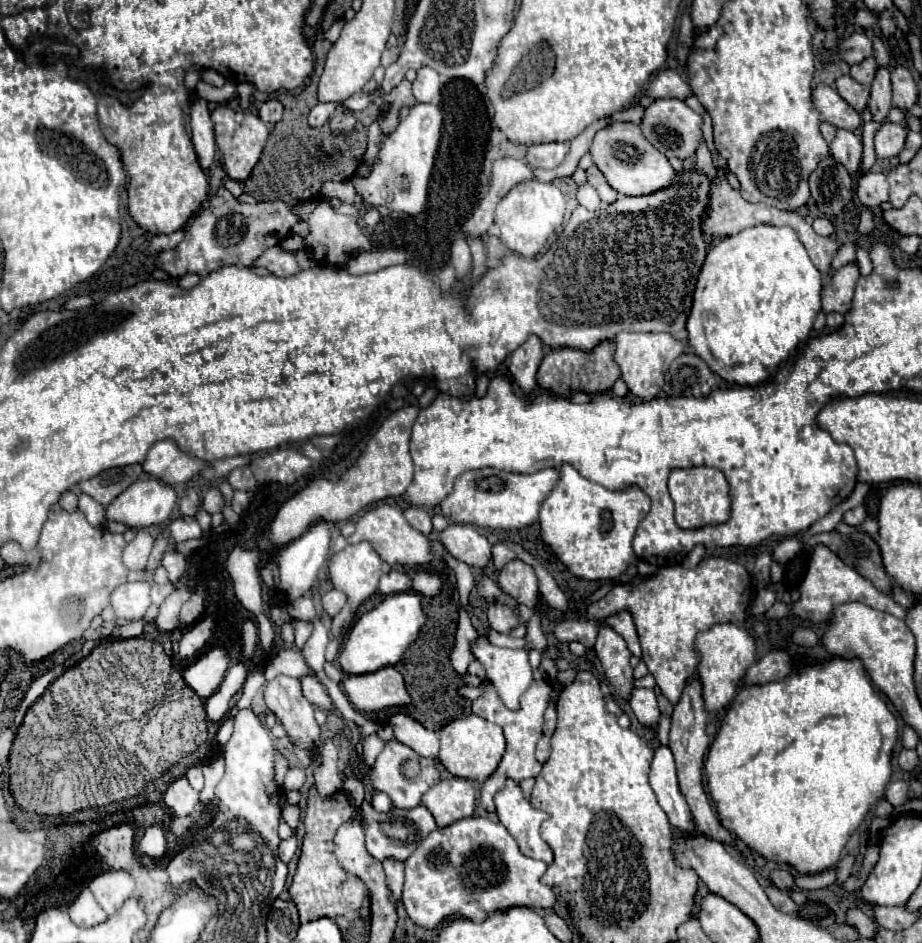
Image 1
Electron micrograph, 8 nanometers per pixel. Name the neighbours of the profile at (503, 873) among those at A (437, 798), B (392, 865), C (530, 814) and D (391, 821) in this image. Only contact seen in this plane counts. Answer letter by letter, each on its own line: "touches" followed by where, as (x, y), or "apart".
A: touches (456, 820)
B: touches (404, 881)
C: touches (517, 843)
D: touches (417, 843)

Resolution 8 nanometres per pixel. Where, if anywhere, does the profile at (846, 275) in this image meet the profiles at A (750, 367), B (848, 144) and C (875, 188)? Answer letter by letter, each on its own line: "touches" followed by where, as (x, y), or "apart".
A: touches (821, 294)
B: apart
C: apart

